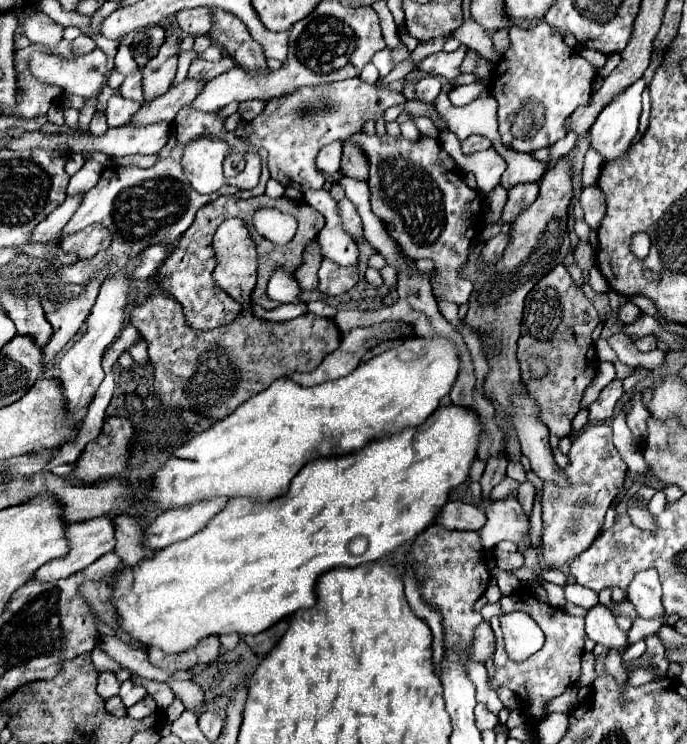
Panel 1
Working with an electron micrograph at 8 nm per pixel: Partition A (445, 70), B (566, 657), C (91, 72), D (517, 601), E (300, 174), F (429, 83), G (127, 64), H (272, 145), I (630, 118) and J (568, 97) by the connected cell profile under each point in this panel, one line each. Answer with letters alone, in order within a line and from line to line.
A
B D
C
E H
F
G
I
J

